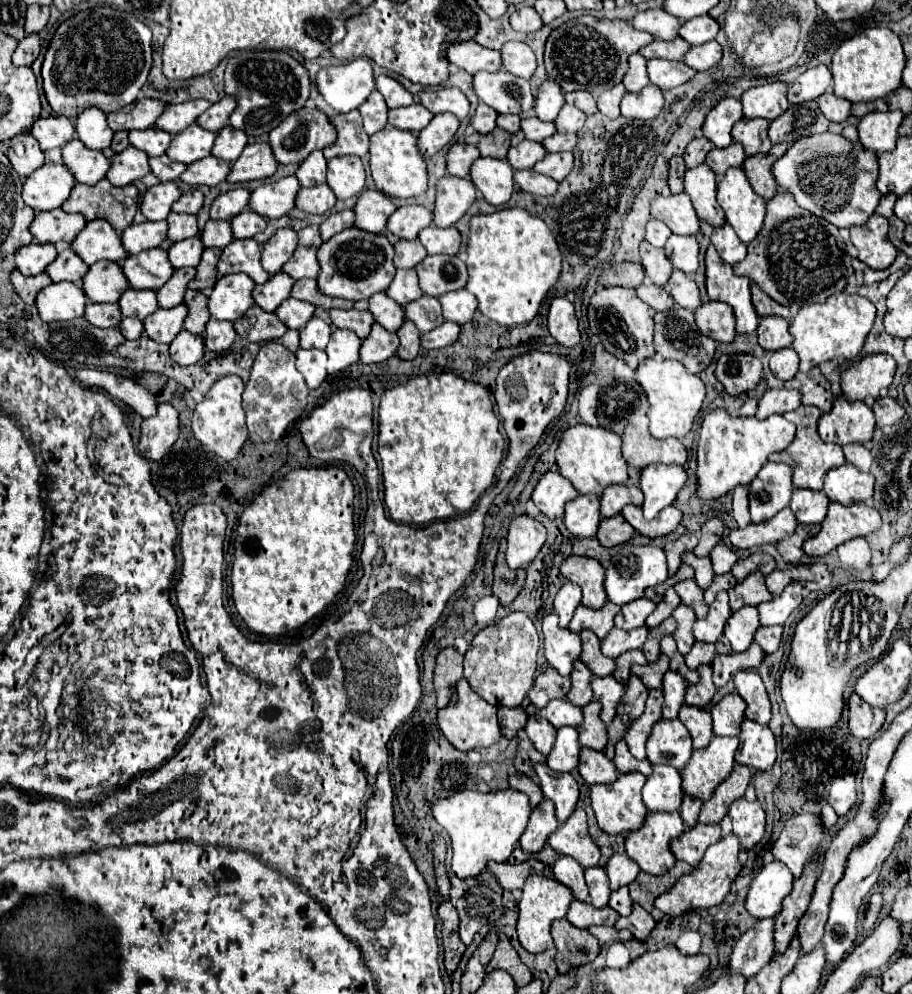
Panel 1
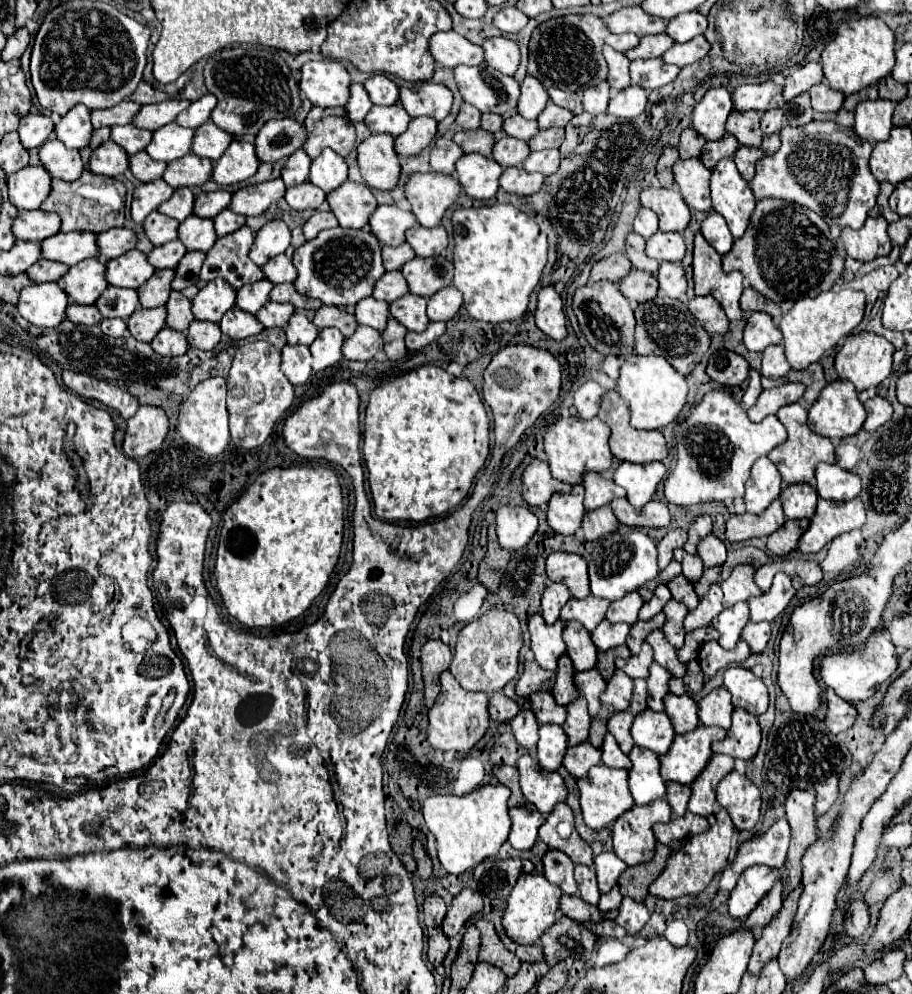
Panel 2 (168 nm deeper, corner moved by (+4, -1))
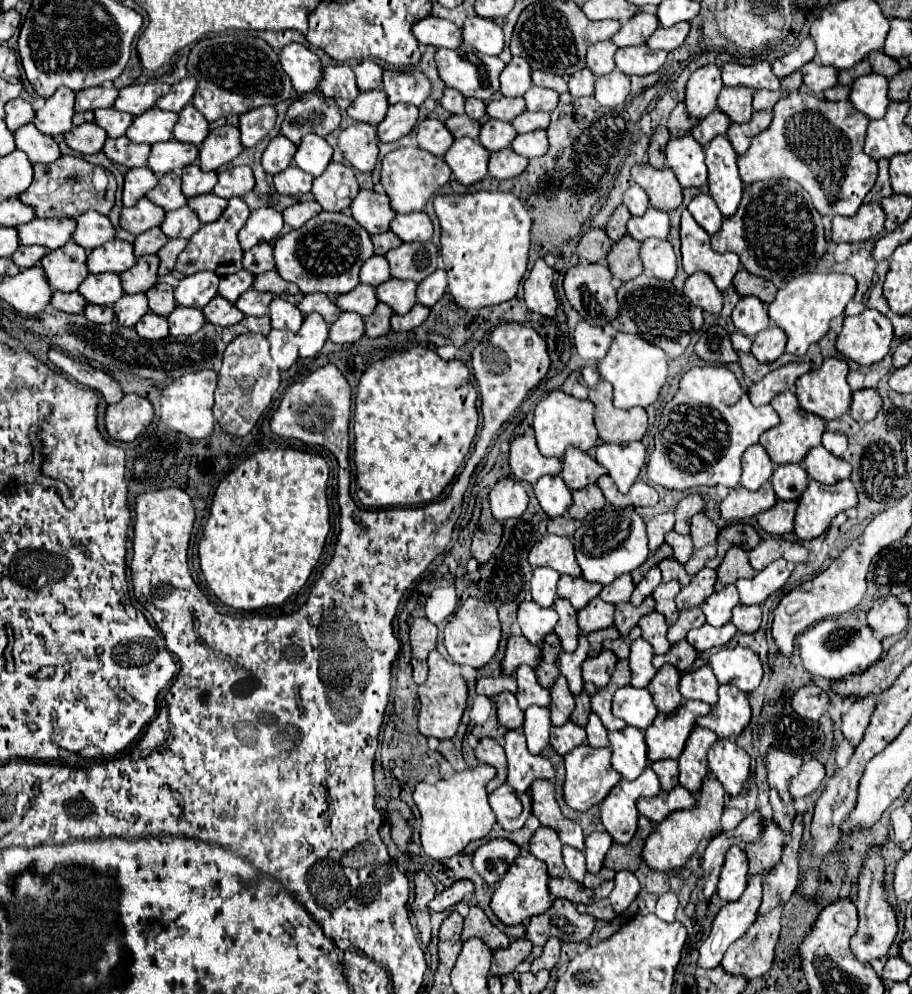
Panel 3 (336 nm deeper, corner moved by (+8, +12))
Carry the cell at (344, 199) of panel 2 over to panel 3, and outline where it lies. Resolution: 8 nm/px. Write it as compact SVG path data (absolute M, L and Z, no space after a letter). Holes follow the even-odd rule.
M330 162L324 174L314 178L312 194L326 212L344 212L360 192L356 174L350 166Z

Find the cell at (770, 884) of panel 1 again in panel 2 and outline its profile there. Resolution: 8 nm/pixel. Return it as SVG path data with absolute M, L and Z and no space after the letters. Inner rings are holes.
M752 865L740 873L738 883L728 897L728 913L736 919L748 917L758 901L772 889L778 875L778 869L772 869L768 865Z

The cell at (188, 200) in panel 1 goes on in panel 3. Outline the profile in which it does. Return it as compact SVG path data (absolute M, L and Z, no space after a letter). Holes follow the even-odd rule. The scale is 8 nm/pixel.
M164 174L156 188L152 188L146 198L158 206L162 206L166 212L186 206L186 198L182 194L182 178L178 174Z

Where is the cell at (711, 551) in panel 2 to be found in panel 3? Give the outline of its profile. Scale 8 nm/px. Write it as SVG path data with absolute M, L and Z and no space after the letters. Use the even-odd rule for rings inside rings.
M696 514L692 518L692 542L694 542L694 548L702 548L702 546L708 546L708 544L714 544L716 538L718 538L718 526L706 518L706 514Z

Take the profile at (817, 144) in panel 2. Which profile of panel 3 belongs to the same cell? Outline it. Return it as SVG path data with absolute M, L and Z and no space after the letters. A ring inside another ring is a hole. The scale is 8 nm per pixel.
M792 92L792 96L786 96L784 100L778 100L774 106L774 120L768 130L760 132L758 136L752 138L752 144L744 156L738 156L738 168L740 168L740 178L744 184L752 184L758 180L794 180L798 182L804 190L808 190L814 208L820 214L828 216L854 216L858 208L862 206L864 196L872 190L876 182L876 160L864 154L864 138L866 138L866 128L868 128L868 118L856 108L852 108L850 100L844 102L828 102L820 100L812 94L802 94L802 92Z

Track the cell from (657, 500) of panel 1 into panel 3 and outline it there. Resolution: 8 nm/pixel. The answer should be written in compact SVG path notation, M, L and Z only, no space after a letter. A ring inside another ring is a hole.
M632 442L624 446L602 444L596 448L596 460L604 468L608 468L608 474L616 482L618 490L628 492L646 464L646 446L642 442Z

